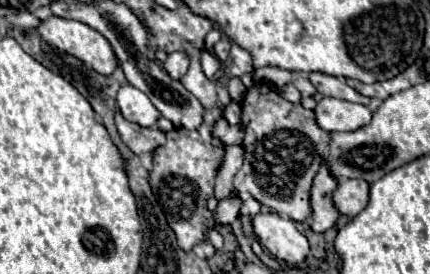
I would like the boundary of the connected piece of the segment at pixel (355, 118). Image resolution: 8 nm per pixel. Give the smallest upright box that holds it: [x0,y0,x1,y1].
[315,97,371,131]

